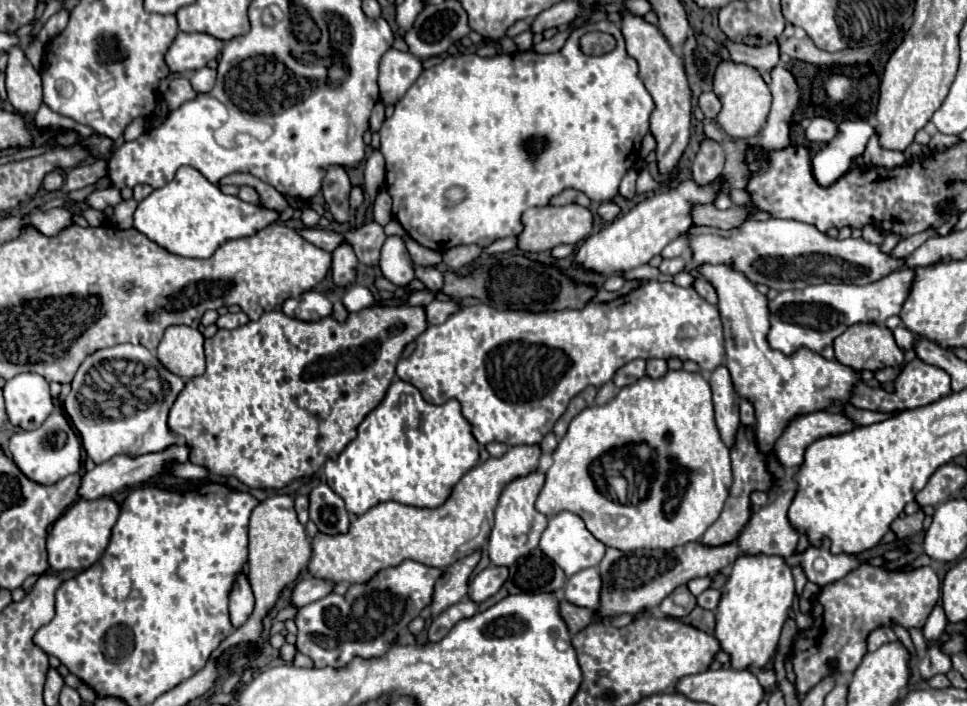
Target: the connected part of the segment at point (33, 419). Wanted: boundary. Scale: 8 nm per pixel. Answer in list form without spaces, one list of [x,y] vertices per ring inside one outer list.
[[[24,372],[4,386],[8,420],[22,430],[36,430],[54,410],[48,382],[38,374]]]

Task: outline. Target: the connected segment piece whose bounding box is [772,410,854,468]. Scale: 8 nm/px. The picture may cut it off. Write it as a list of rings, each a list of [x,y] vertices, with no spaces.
[[[810,412],[796,416],[780,434],[774,444],[772,458],[780,466],[798,468],[804,460],[804,450],[816,438],[824,438],[828,434],[842,434],[854,426],[844,414],[838,412]]]

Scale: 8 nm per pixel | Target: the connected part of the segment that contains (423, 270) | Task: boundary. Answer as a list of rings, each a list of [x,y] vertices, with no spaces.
[[[416,266],[416,278],[430,290],[440,290],[444,284],[442,272],[438,272],[436,268],[428,268],[428,266]]]

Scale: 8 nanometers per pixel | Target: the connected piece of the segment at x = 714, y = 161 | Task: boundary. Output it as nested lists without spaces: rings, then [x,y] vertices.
[[[706,140],[700,146],[700,152],[692,164],[692,180],[700,186],[710,184],[724,168],[724,150],[718,142]]]

